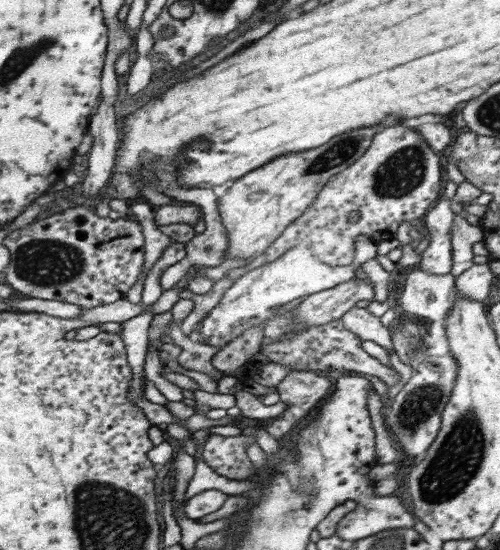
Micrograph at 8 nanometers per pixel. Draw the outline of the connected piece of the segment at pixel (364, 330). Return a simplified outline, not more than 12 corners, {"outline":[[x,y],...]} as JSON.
{"outline":[[352,308],[344,326],[396,353],[390,328],[366,308]]}

